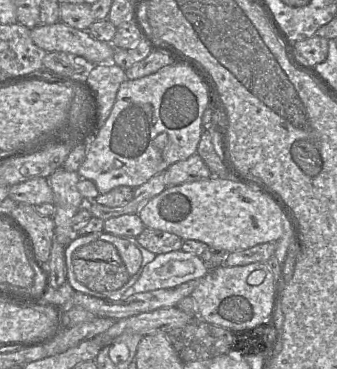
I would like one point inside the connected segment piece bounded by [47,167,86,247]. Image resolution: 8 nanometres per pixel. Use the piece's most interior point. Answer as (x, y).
(68, 201)

